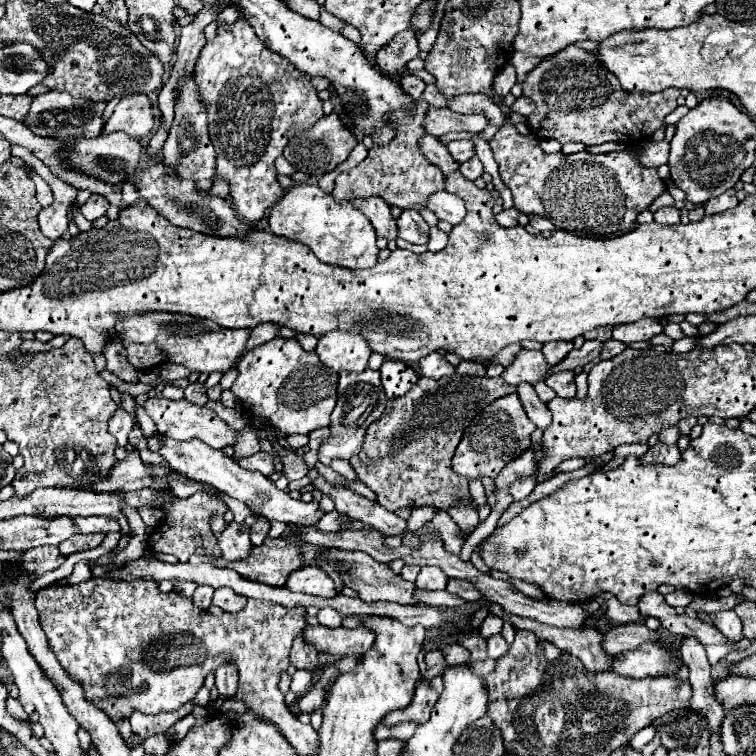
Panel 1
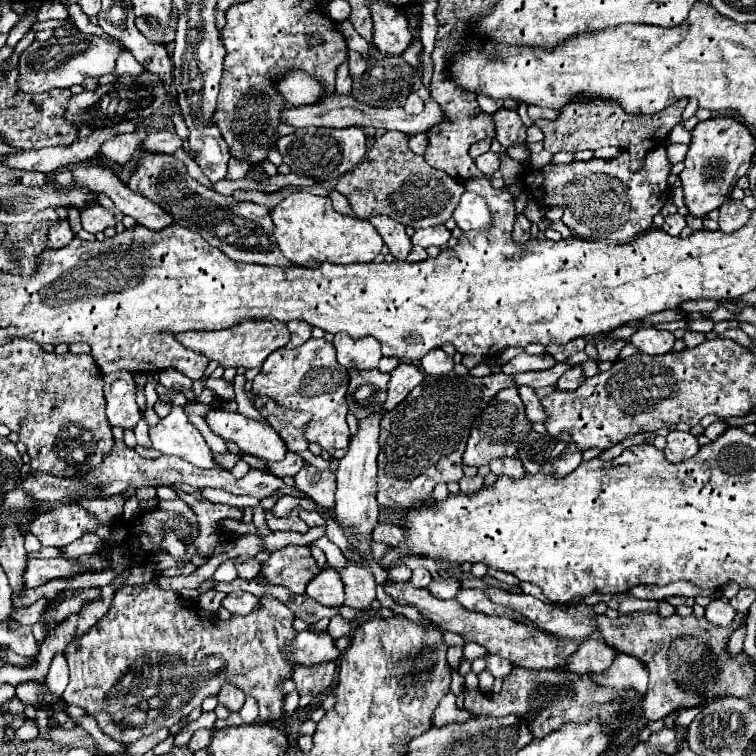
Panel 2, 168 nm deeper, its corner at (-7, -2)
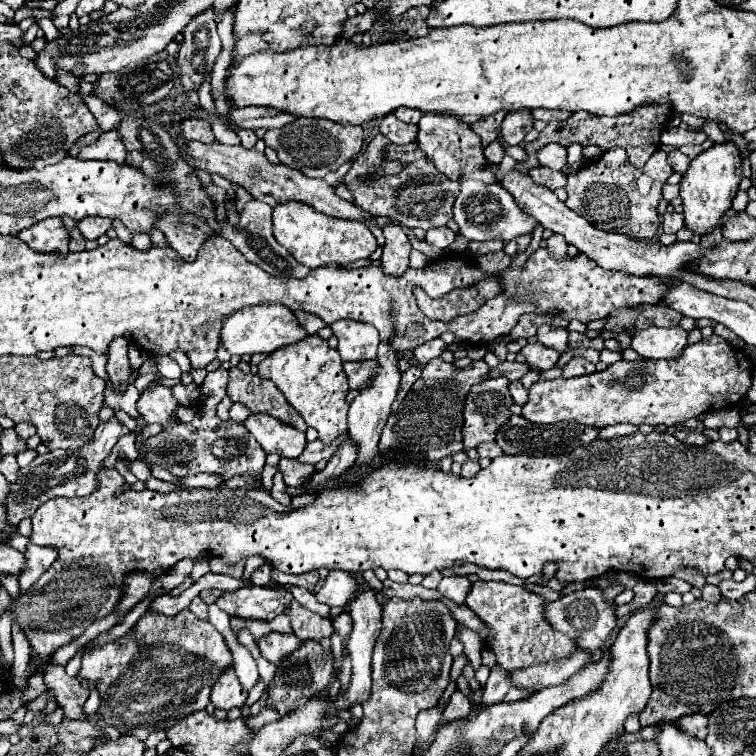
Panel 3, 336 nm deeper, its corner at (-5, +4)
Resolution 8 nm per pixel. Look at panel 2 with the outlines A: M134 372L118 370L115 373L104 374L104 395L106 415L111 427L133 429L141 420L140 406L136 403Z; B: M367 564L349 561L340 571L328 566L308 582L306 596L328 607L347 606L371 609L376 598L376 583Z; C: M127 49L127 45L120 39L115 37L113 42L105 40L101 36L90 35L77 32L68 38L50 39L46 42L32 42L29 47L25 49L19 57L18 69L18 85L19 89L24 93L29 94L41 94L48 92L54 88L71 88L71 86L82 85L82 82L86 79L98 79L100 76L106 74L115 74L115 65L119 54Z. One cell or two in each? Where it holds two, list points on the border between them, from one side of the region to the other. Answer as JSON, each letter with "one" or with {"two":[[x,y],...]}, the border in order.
{"A":"one","B":{"two":[[339,571],[338,574],[343,585],[344,604]]},"C":"one"}

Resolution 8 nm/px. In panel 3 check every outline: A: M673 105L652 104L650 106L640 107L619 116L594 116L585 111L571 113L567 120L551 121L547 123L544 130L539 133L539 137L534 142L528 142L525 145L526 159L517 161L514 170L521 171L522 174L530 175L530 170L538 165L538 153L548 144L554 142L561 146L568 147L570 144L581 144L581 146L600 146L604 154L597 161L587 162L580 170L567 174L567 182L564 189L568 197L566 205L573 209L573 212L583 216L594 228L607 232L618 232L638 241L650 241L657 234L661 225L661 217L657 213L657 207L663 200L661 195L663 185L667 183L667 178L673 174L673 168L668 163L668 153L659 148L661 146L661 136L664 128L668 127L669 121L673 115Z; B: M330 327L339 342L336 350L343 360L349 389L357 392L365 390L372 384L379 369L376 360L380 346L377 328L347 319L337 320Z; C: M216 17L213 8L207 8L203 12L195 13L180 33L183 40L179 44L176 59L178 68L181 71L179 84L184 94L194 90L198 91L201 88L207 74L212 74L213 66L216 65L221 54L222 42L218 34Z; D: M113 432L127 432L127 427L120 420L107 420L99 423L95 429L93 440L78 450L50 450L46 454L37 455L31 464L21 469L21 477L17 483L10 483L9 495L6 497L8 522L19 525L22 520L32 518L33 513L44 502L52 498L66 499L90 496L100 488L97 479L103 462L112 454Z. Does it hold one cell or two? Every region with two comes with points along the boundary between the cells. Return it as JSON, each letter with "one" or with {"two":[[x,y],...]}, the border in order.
{"A":{"two":[[659,148],[640,167],[635,167],[627,159],[622,147],[613,146],[604,151]]},"B":{"two":[[375,359],[345,361],[343,363]]},"C":"one","D":"one"}

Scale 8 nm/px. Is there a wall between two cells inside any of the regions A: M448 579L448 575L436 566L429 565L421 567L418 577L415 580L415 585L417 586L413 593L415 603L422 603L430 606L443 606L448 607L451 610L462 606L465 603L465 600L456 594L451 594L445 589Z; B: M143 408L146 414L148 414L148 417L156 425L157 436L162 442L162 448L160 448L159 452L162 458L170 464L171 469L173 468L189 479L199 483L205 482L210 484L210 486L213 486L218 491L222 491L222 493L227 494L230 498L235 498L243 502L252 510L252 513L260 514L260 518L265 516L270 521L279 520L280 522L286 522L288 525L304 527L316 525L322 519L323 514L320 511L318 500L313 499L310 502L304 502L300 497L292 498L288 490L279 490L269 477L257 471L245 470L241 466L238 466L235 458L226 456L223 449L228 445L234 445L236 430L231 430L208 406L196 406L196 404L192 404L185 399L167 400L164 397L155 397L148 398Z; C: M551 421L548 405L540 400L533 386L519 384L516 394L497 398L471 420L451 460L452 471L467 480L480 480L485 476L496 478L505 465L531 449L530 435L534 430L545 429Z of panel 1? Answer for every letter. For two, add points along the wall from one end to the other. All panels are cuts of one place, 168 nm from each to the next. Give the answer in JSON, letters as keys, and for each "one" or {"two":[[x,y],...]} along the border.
{"A":{"two":[[417,588],[422,590],[444,589]]},"B":{"two":[[158,436],[165,435],[180,440],[200,439],[214,448],[222,449]]},"C":{"two":[[517,393],[523,410],[536,427]]}}

